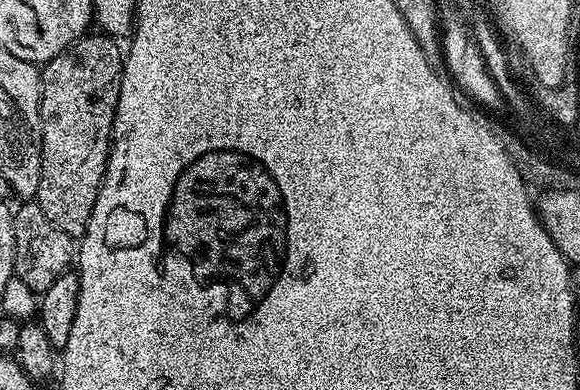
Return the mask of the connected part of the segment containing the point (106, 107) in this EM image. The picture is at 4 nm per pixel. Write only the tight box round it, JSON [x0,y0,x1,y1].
[35,35,124,239]

